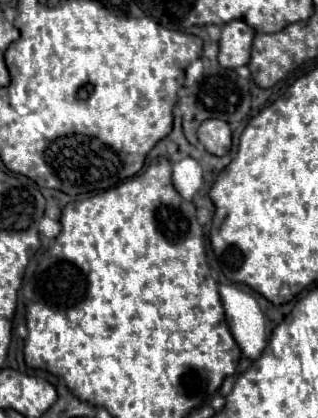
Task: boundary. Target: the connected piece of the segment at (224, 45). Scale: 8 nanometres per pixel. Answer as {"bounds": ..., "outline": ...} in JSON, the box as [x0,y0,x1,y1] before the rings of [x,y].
{"bounds":[219,21,255,69],"outline":[[[231,21],[221,27],[221,41],[219,41],[219,63],[223,67],[237,69],[249,63],[251,57],[251,43],[255,31],[243,21]]]}

